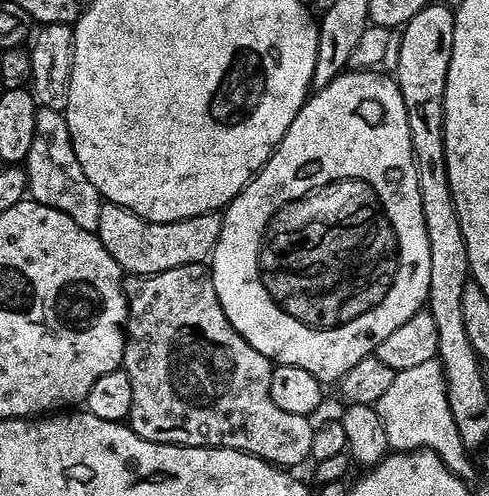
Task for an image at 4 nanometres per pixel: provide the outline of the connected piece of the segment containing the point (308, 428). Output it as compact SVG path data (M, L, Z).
M190 263L140 278L138 283L139 288L129 295L121 364L129 377L129 385L133 385L131 430L154 443L245 451L284 469L296 469L308 462L316 424L308 416L285 413L285 409L275 404L273 393L269 393L272 360L257 353L257 349L233 329L229 317L225 317L225 309L221 309L217 289L213 289L210 270L203 263Z

